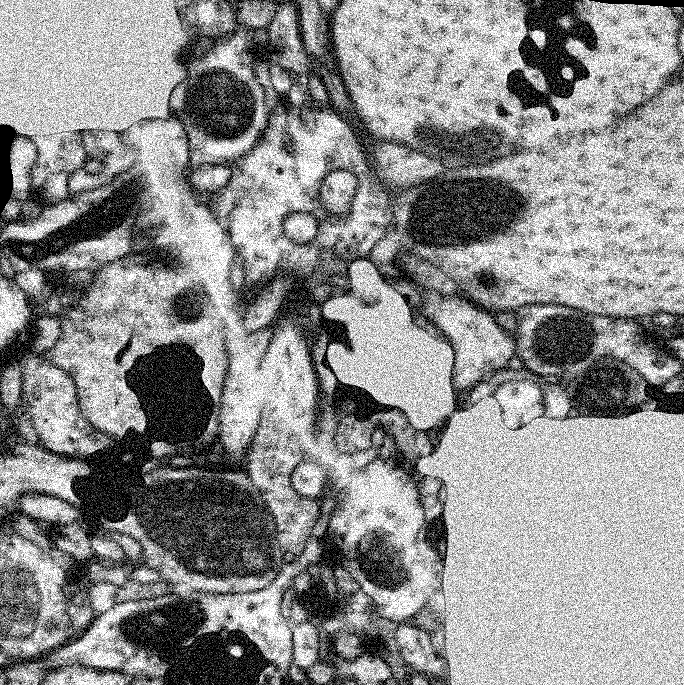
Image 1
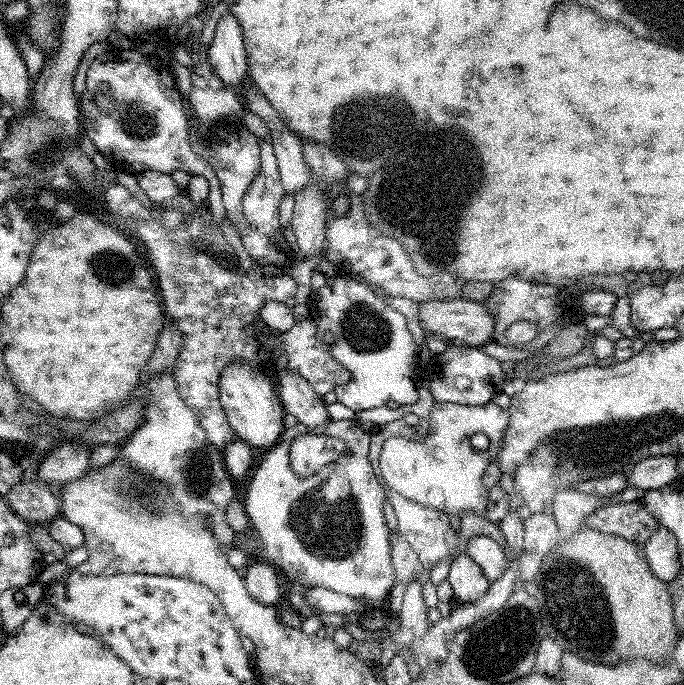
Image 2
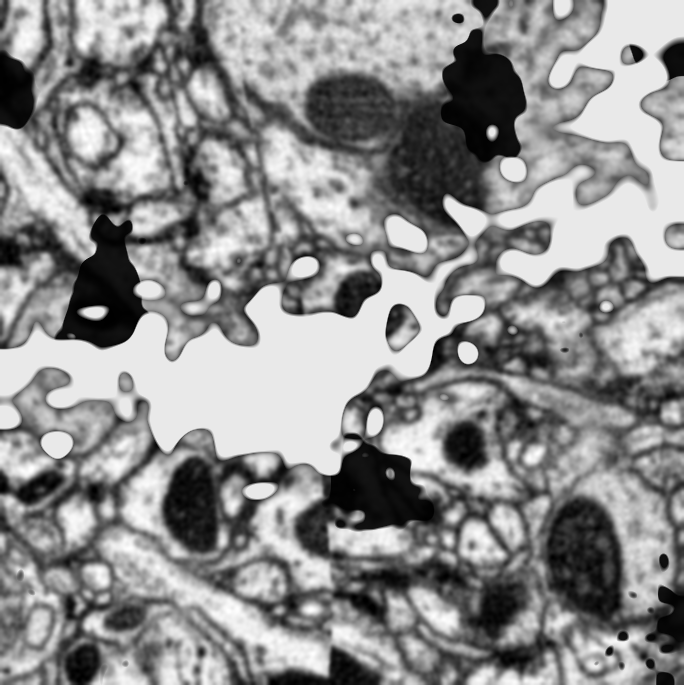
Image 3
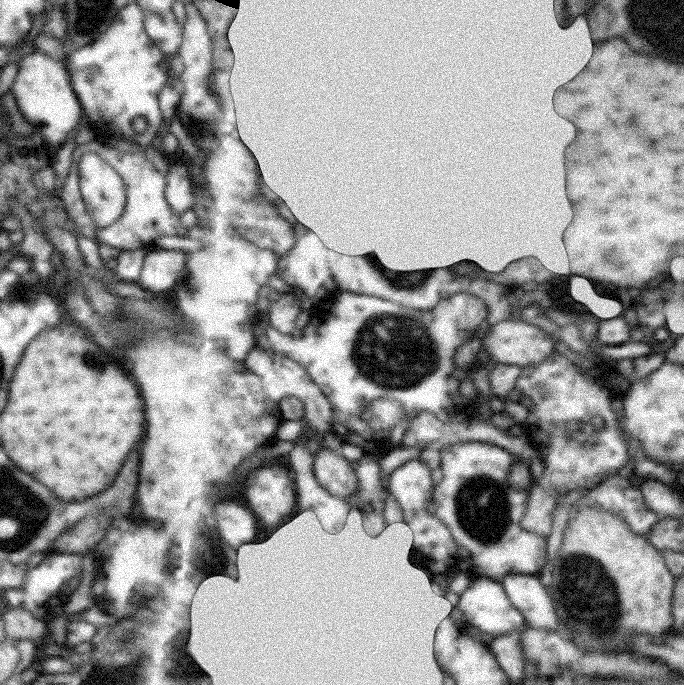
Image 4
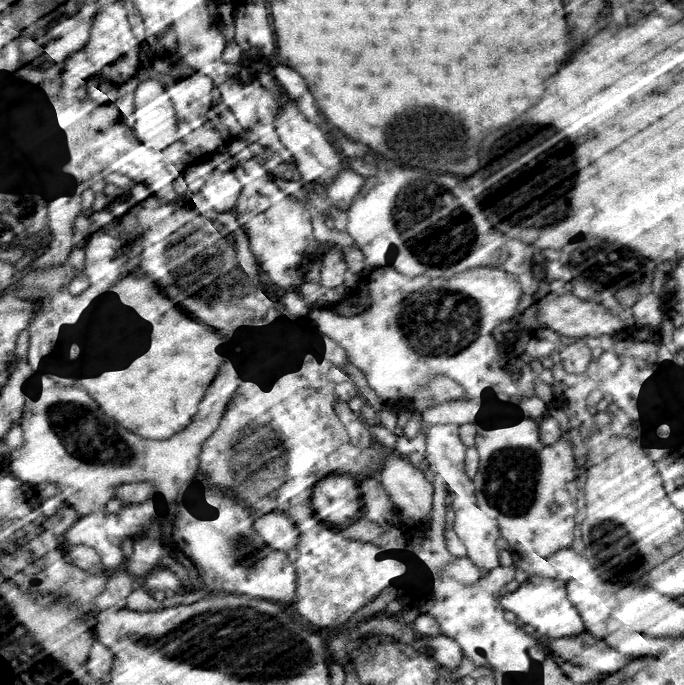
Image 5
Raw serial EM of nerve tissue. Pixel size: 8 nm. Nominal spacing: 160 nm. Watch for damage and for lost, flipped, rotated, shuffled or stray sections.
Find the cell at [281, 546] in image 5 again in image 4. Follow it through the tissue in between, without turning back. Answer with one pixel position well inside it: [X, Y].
[235, 523]

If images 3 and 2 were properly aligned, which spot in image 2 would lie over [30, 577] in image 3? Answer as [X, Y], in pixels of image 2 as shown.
[5, 530]

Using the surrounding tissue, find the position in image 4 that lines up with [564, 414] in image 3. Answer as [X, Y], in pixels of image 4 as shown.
[564, 486]

